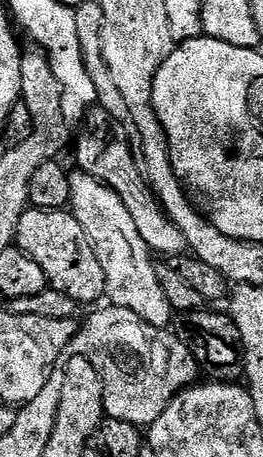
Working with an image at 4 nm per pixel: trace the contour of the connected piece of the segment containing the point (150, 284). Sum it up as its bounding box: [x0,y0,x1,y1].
[68,168,174,328]

